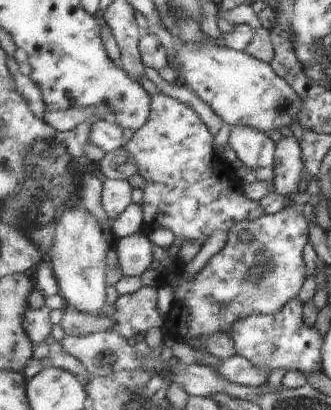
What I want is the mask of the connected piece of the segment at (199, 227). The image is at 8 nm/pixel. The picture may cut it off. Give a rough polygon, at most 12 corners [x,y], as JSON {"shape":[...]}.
{"shape":[[187,102],[126,145],[146,223],[184,242],[264,217]]}

